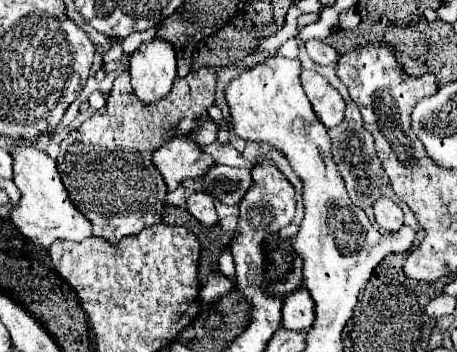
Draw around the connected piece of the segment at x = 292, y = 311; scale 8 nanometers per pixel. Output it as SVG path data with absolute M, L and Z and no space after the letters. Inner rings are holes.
M307 287L291 291L283 301L283 327L293 331L309 329L315 321L315 301Z

